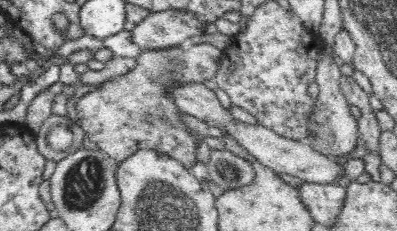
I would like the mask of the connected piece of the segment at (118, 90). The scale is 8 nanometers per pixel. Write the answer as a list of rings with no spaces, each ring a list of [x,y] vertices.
[[[209,43],[166,46],[166,48],[142,48],[142,52],[135,57],[136,65],[132,70],[128,70],[120,76],[114,76],[102,84],[96,84],[93,90],[77,100],[75,109],[84,138],[94,142],[96,148],[106,153],[116,166],[137,150],[146,149],[166,153],[168,157],[182,163],[186,170],[192,171],[199,162],[196,150],[206,137],[186,126],[186,123],[182,121],[181,118],[186,114],[179,110],[179,106],[171,99],[169,90],[188,83],[204,85],[204,82],[214,78],[221,58],[222,51]]]

